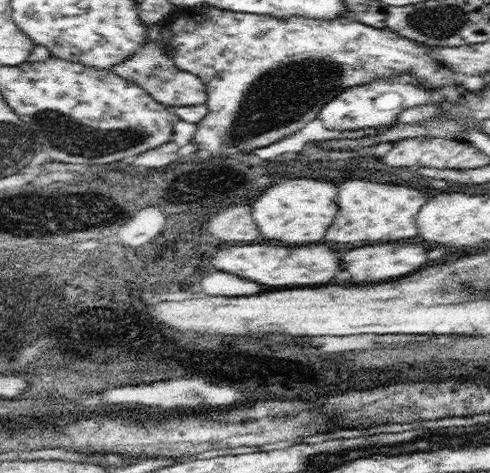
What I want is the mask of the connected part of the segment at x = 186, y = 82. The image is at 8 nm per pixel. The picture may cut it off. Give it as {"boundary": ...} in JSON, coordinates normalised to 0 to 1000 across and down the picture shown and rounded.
{"boundary":[[[306,89],[298,97],[288,97],[273,116],[233,137],[229,150],[253,167],[290,180],[294,190],[339,226],[400,224],[418,220],[422,211],[422,186],[416,173],[404,161],[359,142],[335,93]]]}

